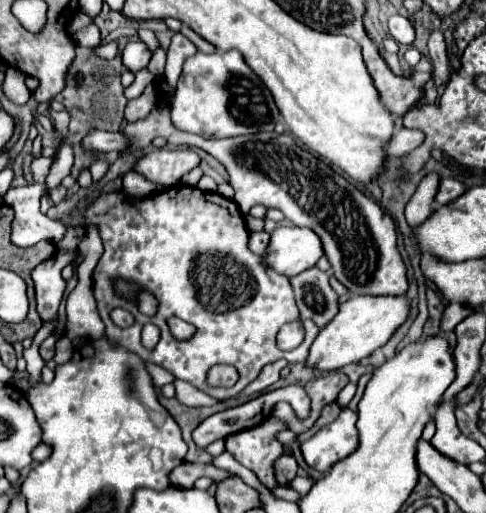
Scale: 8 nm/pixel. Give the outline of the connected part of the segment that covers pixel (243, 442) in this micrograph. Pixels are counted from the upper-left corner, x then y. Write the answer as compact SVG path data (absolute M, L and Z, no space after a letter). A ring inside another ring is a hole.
M270 418L256 428L248 428L226 438L226 450L242 466L252 468L258 480L268 488L276 486L272 464L282 456L282 444L276 440L276 432L280 430L286 430L286 426L280 426L276 418Z

